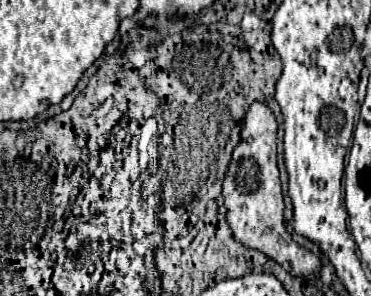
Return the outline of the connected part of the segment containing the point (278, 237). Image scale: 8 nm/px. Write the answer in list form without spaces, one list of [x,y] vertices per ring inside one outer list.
[[[255,101],[243,119],[241,143],[233,151],[229,173],[223,181],[223,197],[227,207],[227,221],[235,239],[239,239],[243,245],[263,251],[287,273],[297,277],[307,277],[307,267],[321,269],[321,259],[305,247],[297,245],[285,227],[283,191],[277,169],[277,121],[265,103]]]

